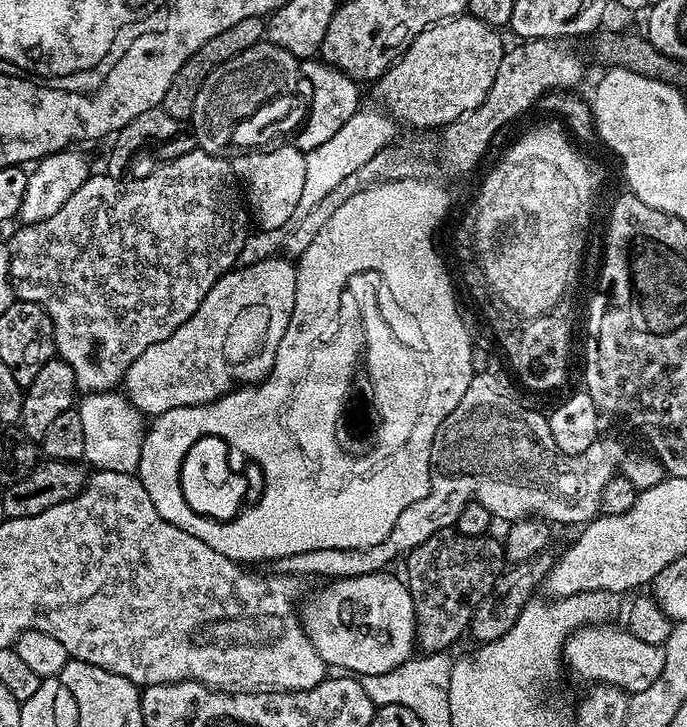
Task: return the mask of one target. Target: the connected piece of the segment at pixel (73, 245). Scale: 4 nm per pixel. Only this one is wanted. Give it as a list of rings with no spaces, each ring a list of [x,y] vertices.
[[[191,151],[174,157],[169,164],[154,169],[149,176],[144,176],[141,180],[128,180],[129,178],[117,178],[107,174],[89,175],[87,182],[78,186],[78,191],[70,197],[70,202],[66,202],[66,206],[62,206],[62,210],[58,210],[58,214],[46,218],[46,222],[34,222],[17,227],[17,232],[12,236],[8,253],[8,273],[12,275],[12,291],[19,299],[34,302],[46,310],[54,326],[55,355],[66,361],[74,370],[76,387],[81,393],[111,392],[117,386],[123,385],[124,376],[133,362],[150,346],[154,346],[154,342],[170,338],[170,334],[174,334],[174,330],[178,330],[178,326],[182,326],[182,322],[190,319],[194,310],[202,306],[202,298],[210,294],[210,290],[220,278],[237,267],[239,260],[236,259],[248,240],[248,224],[250,228],[250,213],[242,195],[241,185],[232,173],[231,163],[227,159],[224,161],[223,155],[211,156],[209,152]]]

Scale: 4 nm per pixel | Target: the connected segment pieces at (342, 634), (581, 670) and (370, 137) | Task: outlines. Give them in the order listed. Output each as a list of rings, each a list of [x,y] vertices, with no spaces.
[[[387,571],[366,574],[358,578],[346,578],[325,583],[321,592],[316,592],[308,601],[301,603],[298,615],[303,623],[304,632],[310,638],[314,650],[329,669],[343,670],[363,678],[366,675],[386,674],[411,660],[416,648],[416,615],[410,590],[403,579],[388,576]]]
[[[611,623],[590,624],[572,633],[572,637],[564,644],[563,663],[580,680],[590,680],[593,685],[612,684],[631,694],[641,692],[654,682],[658,682],[658,674],[662,674],[664,650],[661,645],[650,642],[638,642],[634,634],[623,627],[611,628]]]
[[[361,107],[360,111],[352,115],[350,122],[346,122],[346,126],[342,126],[342,130],[338,130],[338,134],[330,138],[330,142],[322,142],[318,150],[307,152],[306,179],[302,185],[302,198],[298,198],[298,207],[294,209],[292,215],[292,224],[302,222],[306,214],[315,210],[318,202],[322,202],[322,198],[326,198],[326,194],[330,194],[330,190],[334,190],[334,186],[338,186],[338,182],[346,178],[346,174],[351,174],[358,170],[358,166],[370,162],[370,158],[374,158],[378,150],[382,150],[397,139],[397,121],[379,107],[376,108]]]

